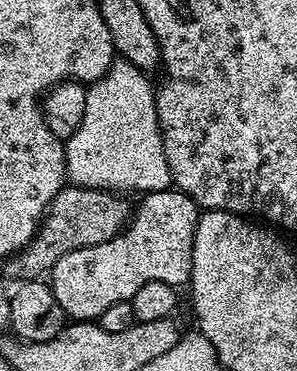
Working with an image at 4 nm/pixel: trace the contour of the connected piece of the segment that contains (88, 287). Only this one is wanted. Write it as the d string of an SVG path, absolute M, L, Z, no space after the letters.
M150 190L144 195L141 203L136 203L132 211L129 225L103 244L95 244L91 248L79 248L75 252L67 252L54 264L51 271L51 285L55 300L59 300L59 308L63 308L66 316L73 320L100 319L111 304L132 302L135 292L147 284L147 280L163 280L163 284L181 288L188 283L193 267L193 241L199 217L199 208L182 190Z

